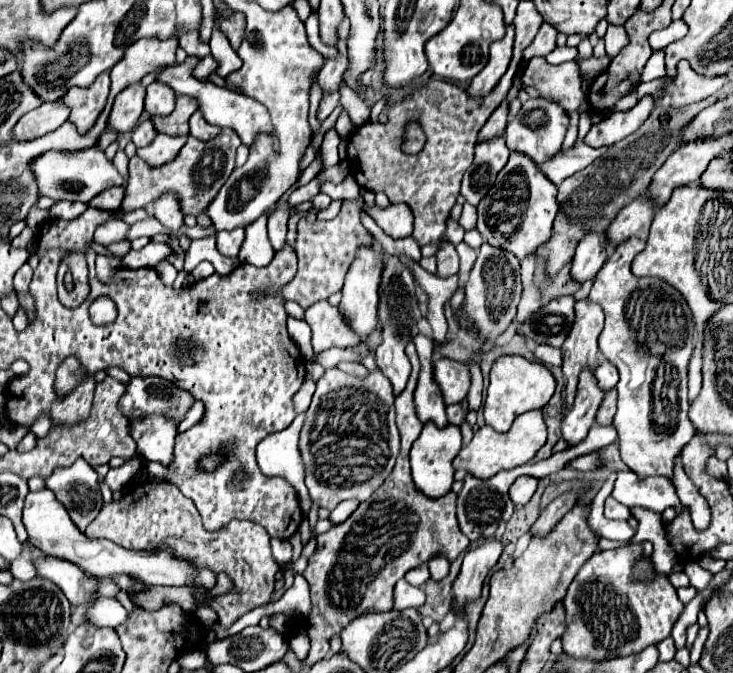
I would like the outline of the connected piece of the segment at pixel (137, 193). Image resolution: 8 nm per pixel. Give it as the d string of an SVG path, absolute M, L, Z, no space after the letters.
M221 129L221 133L211 141L197 141L195 137L189 137L183 149L179 151L179 155L161 167L149 167L145 161L141 161L135 155L129 161L129 185L125 189L121 211L133 211L139 207L147 207L161 193L177 191L181 195L181 207L185 215L203 213L207 205L215 199L217 191L229 179L235 167L235 151L239 145L241 145L241 139L237 139L233 129Z

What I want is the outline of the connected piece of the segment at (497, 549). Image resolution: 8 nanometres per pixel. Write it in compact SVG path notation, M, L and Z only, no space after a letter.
M487 539L479 547L471 547L465 553L461 573L457 581L453 583L453 593L455 593L455 603L461 607L481 595L481 585L491 571L491 567L497 563L497 559L503 553L503 543L497 539Z

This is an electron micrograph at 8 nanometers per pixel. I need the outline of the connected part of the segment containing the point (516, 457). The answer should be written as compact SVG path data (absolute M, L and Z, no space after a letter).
M539 409L527 411L515 419L513 427L507 433L497 433L489 425L477 429L471 443L465 445L459 451L459 455L453 459L453 467L469 471L477 479L491 479L495 473L503 469L513 469L531 461L535 453L545 445L545 441L547 441L547 427L543 421L543 413Z

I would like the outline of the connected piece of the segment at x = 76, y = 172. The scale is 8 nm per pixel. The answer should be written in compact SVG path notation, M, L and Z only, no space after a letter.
M91 147L77 153L45 153L31 163L31 171L35 173L35 179L39 183L39 193L55 201L71 199L87 203L109 187L125 185L125 179L117 173L113 163L105 157L103 149L99 147Z

